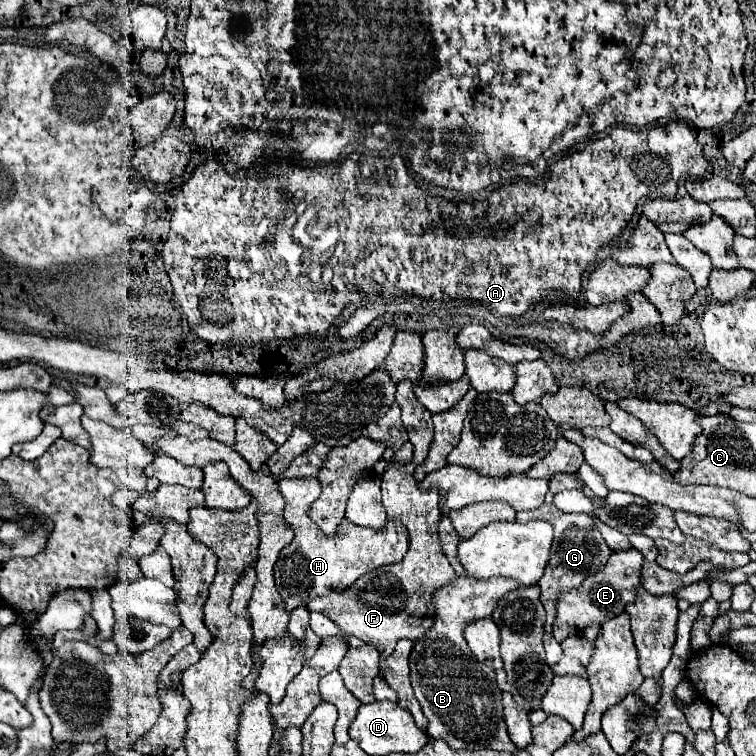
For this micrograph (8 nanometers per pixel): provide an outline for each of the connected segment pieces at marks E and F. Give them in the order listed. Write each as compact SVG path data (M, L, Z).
M630 548L626 552L614 552L612 560L608 560L608 564L604 564L600 572L588 576L588 580L584 580L580 588L574 588L572 592L560 596L558 616L554 620L556 640L562 642L566 636L580 634L580 630L584 630L590 622L604 624L612 616L624 612L626 604L634 602L638 598L638 590L642 588L642 576L640 576L642 564L644 564L644 556L636 552L636 548Z
M410 380L398 384L396 402L402 408L402 422L410 442L414 444L414 460L404 466L386 468L382 474L382 504L388 520L400 520L406 526L410 536L408 552L404 554L402 562L364 574L360 580L356 580L356 584L352 584L352 588L314 598L310 604L306 604L310 612L320 612L334 620L344 634L372 644L380 652L380 658L388 658L394 652L394 640L408 638L418 642L422 636L426 636L426 632L434 626L432 600L436 590L456 578L456 572L452 572L452 566L448 564L444 552L440 552L440 542L436 540L436 520L440 520L436 488L430 488L424 494L414 480L414 468L424 462L432 442L432 414L416 400Z

